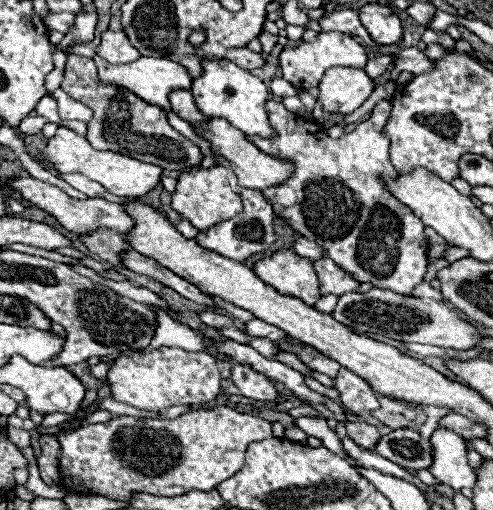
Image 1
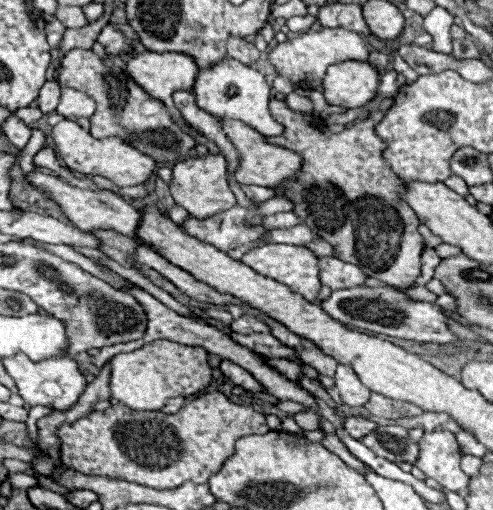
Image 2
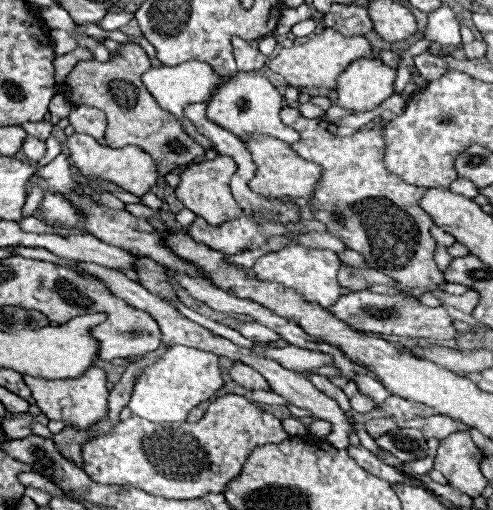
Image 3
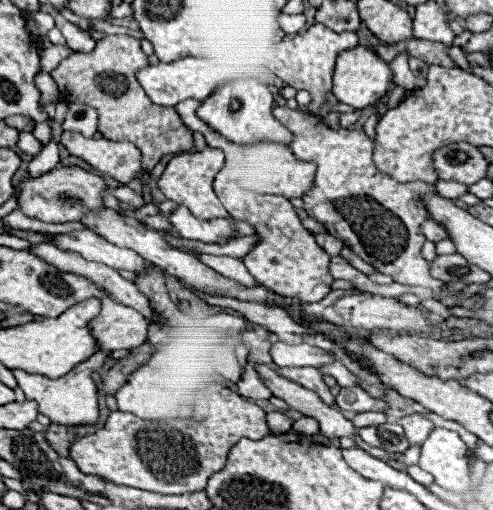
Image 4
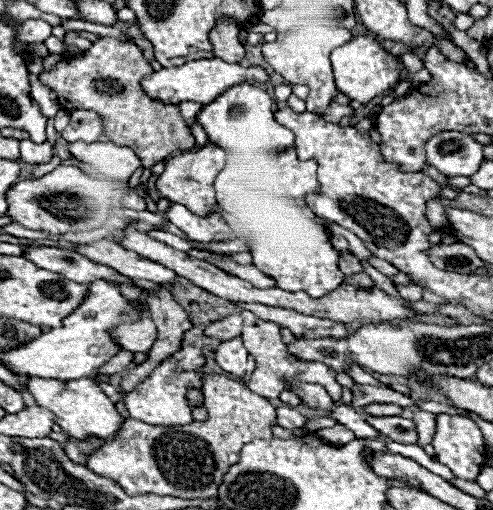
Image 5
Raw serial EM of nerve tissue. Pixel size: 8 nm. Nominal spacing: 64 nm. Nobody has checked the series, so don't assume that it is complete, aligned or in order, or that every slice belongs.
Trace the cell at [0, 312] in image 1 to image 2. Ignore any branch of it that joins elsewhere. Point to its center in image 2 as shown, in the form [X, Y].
[5, 302]

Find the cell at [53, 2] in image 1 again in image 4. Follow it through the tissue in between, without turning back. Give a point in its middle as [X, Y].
[86, 6]

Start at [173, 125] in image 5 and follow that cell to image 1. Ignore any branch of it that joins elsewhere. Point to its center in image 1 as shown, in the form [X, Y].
[122, 122]

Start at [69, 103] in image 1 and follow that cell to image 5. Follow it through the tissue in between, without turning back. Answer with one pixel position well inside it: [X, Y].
[86, 125]

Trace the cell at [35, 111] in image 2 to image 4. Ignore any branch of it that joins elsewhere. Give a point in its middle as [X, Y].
[20, 123]

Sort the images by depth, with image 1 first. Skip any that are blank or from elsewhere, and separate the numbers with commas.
1, 2, 3, 4, 5

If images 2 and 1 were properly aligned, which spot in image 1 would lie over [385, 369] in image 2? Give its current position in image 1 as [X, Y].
[390, 371]

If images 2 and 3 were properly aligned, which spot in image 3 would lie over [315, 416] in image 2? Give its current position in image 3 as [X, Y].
[334, 423]

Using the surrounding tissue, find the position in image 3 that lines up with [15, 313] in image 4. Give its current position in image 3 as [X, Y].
[28, 319]

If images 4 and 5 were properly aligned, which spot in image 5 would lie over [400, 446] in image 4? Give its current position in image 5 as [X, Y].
[413, 440]

